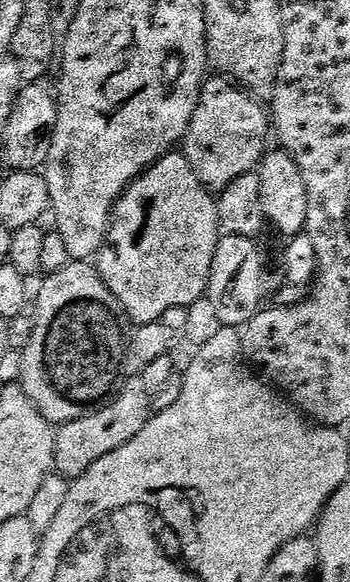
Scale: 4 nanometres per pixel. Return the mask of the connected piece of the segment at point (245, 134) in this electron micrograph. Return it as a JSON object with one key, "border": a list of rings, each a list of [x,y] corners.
{"border":[[[210,78],[203,82],[184,140],[186,160],[192,165],[202,186],[218,193],[261,164],[268,151],[266,138],[272,135],[272,119],[267,108],[265,111],[248,92],[241,91],[246,89],[235,83]]]}

